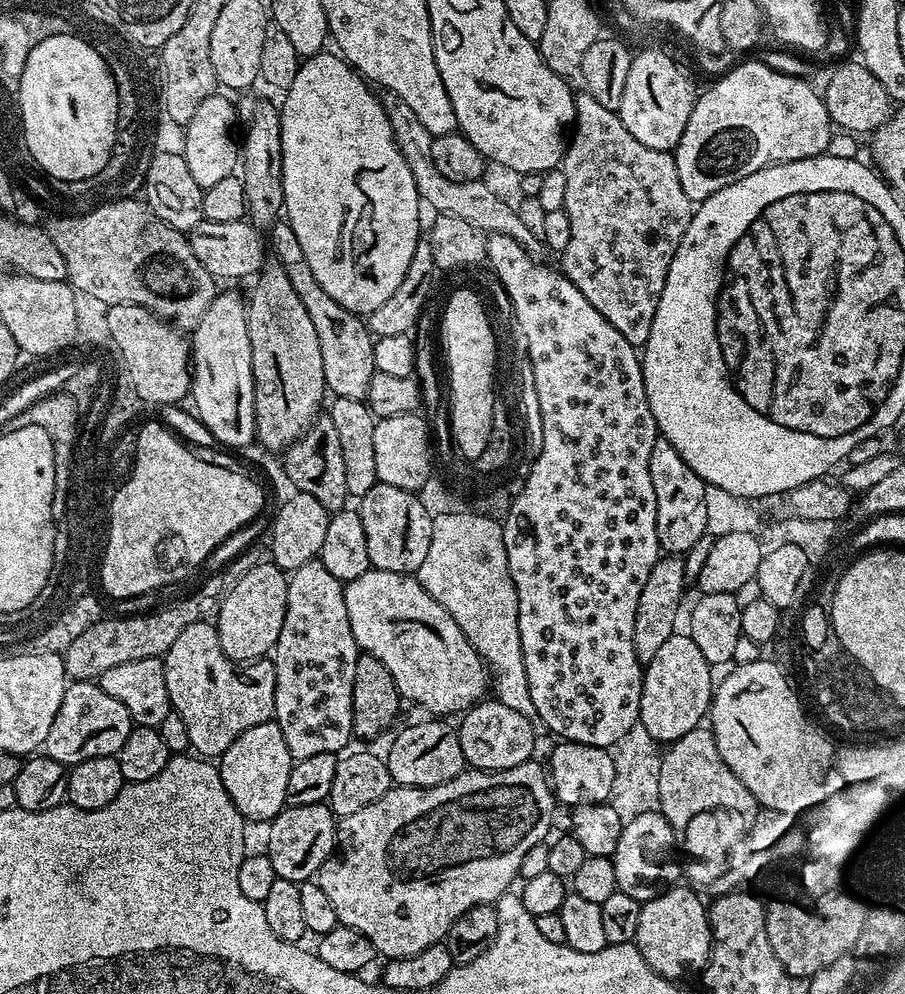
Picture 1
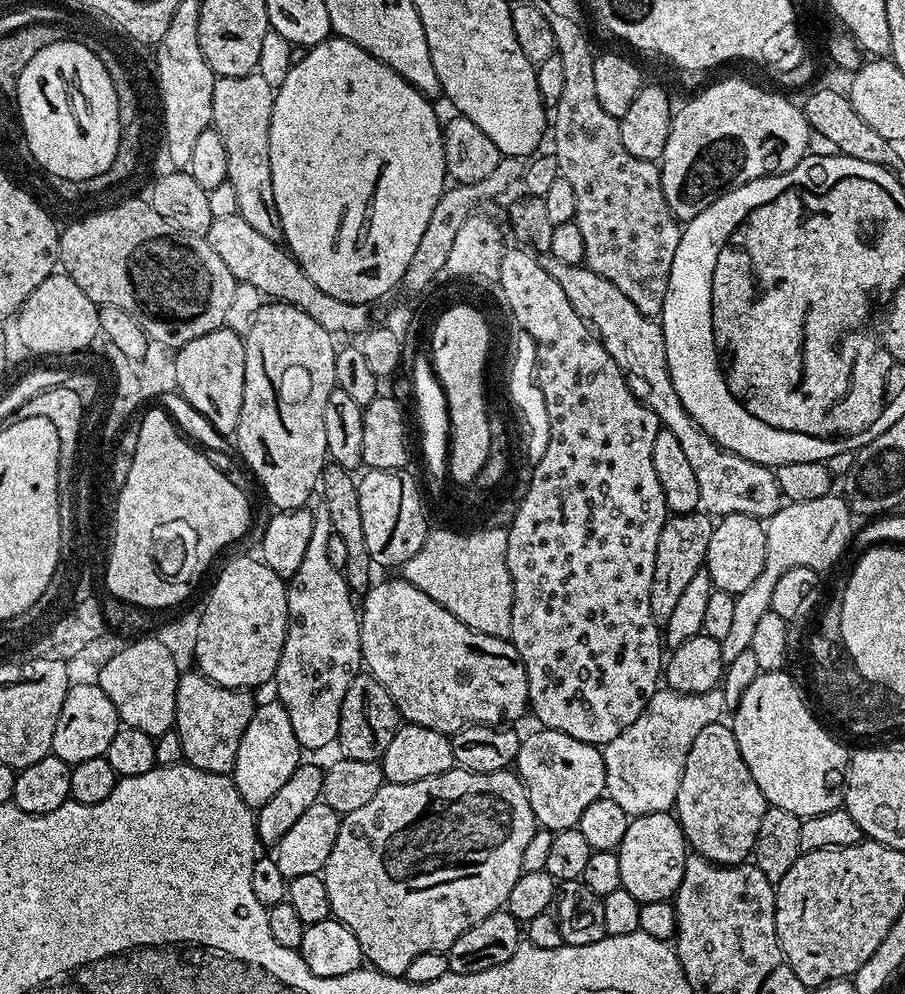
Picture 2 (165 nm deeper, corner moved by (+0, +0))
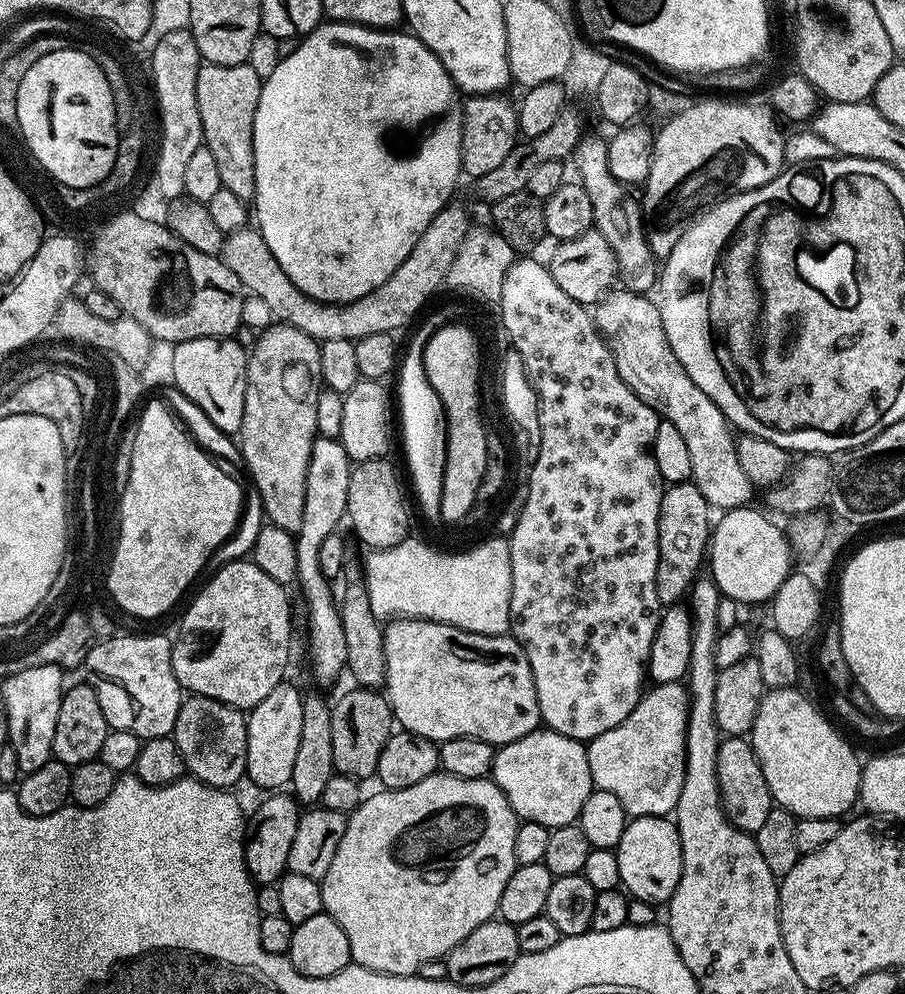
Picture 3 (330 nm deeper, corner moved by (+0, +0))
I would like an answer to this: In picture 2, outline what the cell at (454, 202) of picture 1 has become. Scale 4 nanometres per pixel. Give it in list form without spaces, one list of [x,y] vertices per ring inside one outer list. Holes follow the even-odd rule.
[[[551,254],[541,255],[539,261],[540,265],[546,270],[546,274],[550,274],[550,278],[554,278],[554,282],[558,282],[558,286],[562,286],[562,291],[566,294],[570,306],[574,306],[574,310],[581,318],[588,321],[596,335],[599,336],[605,350],[610,354],[610,358],[614,358],[618,370],[624,375],[624,380],[630,386],[630,390],[636,396],[636,399],[641,404],[645,404],[656,415],[663,428],[670,430],[670,434],[674,434],[674,438],[678,438],[682,451],[685,452],[686,459],[689,460],[690,466],[694,470],[694,478],[698,481],[700,508],[713,518],[723,518],[730,514],[746,514],[757,518],[772,517],[782,505],[780,487],[776,481],[775,471],[767,464],[755,464],[733,452],[728,452],[714,443],[696,425],[692,416],[682,406],[682,402],[672,385],[670,370],[666,362],[666,342],[664,341],[663,327],[653,317],[642,314],[642,310],[638,310],[638,306],[634,306],[634,302],[630,302],[630,298],[626,298],[626,294],[622,294],[622,290],[618,290],[618,286],[614,286],[614,282],[594,274],[594,270],[590,270],[584,264],[558,262],[558,258],[554,258]]]

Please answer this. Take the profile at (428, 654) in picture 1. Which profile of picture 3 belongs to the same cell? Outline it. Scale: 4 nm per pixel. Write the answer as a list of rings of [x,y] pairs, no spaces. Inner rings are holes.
[[[396,618],[391,621],[392,625],[384,628],[384,645],[386,646],[386,678],[384,688],[388,698],[388,705],[392,708],[395,723],[405,732],[413,732],[427,740],[443,742],[454,738],[478,738],[482,742],[499,746],[509,744],[526,734],[536,731],[541,727],[542,721],[536,691],[534,690],[534,678],[530,674],[530,662],[526,662],[526,654],[518,641],[512,639],[511,635],[487,636],[477,632],[467,632],[461,628],[455,628],[449,624],[440,624],[437,620],[405,620]]]

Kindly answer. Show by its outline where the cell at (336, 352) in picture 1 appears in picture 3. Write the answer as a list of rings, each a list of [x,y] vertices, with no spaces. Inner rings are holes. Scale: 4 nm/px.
[[[207,62],[201,63],[196,83],[198,114],[204,135],[203,147],[208,148],[210,154],[214,154],[218,175],[222,177],[222,188],[249,202],[255,201],[256,198],[254,114],[258,110],[261,83],[260,76],[254,74],[248,63],[218,66]]]

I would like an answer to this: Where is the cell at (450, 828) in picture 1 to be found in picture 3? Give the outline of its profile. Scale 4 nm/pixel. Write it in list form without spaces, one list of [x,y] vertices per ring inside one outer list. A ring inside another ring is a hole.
[[[437,774],[430,778],[422,778],[422,782],[418,782],[414,786],[390,788],[379,791],[380,792],[374,793],[373,796],[365,795],[363,799],[361,799],[360,805],[358,805],[358,807],[348,816],[346,834],[342,834],[342,842],[338,842],[338,850],[334,850],[334,862],[330,862],[330,870],[325,874],[323,880],[320,881],[322,902],[324,903],[324,911],[334,918],[334,922],[338,922],[338,926],[342,926],[342,930],[346,930],[346,938],[350,942],[352,963],[359,964],[360,967],[369,968],[375,972],[385,972],[388,976],[415,976],[419,973],[420,967],[423,966],[423,964],[445,959],[448,952],[454,950],[454,946],[458,946],[458,942],[462,942],[462,938],[466,938],[466,934],[474,934],[474,930],[478,930],[478,926],[482,926],[485,922],[493,919],[493,917],[499,913],[502,890],[506,890],[506,882],[510,882],[510,878],[518,866],[516,859],[514,858],[514,840],[518,827],[518,817],[514,814],[510,802],[506,802],[506,794],[502,794],[502,790],[490,778],[479,780],[478,778],[458,778],[457,776],[450,776],[447,774]]]

